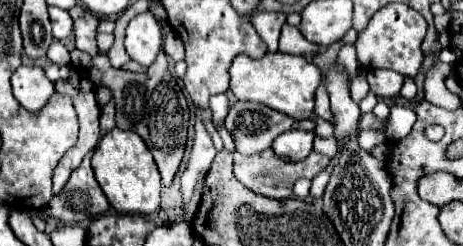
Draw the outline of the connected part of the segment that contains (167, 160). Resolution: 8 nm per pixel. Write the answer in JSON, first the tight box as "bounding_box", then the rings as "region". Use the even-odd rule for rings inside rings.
{"bounding_box":[89,34,189,186],"region":[[[97,34],[97,46],[99,56],[91,60],[89,66],[89,78],[99,80],[101,86],[111,88],[115,98],[115,110],[117,110],[117,128],[137,132],[147,148],[151,150],[155,164],[163,176],[163,184],[169,186],[173,182],[173,176],[181,164],[185,140],[187,140],[187,126],[189,126],[189,108],[187,100],[177,84],[177,80],[171,76],[167,68],[165,52],[159,54],[159,60],[143,74],[125,72],[119,68],[113,68],[109,64],[109,58],[103,56],[114,43],[113,34]]]}

